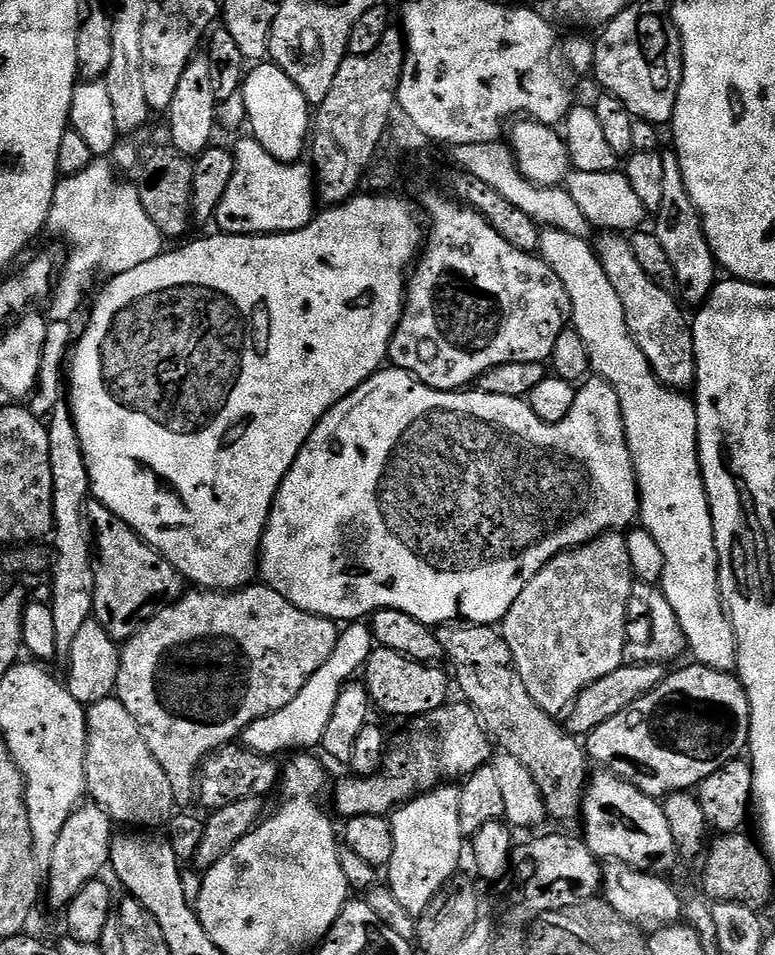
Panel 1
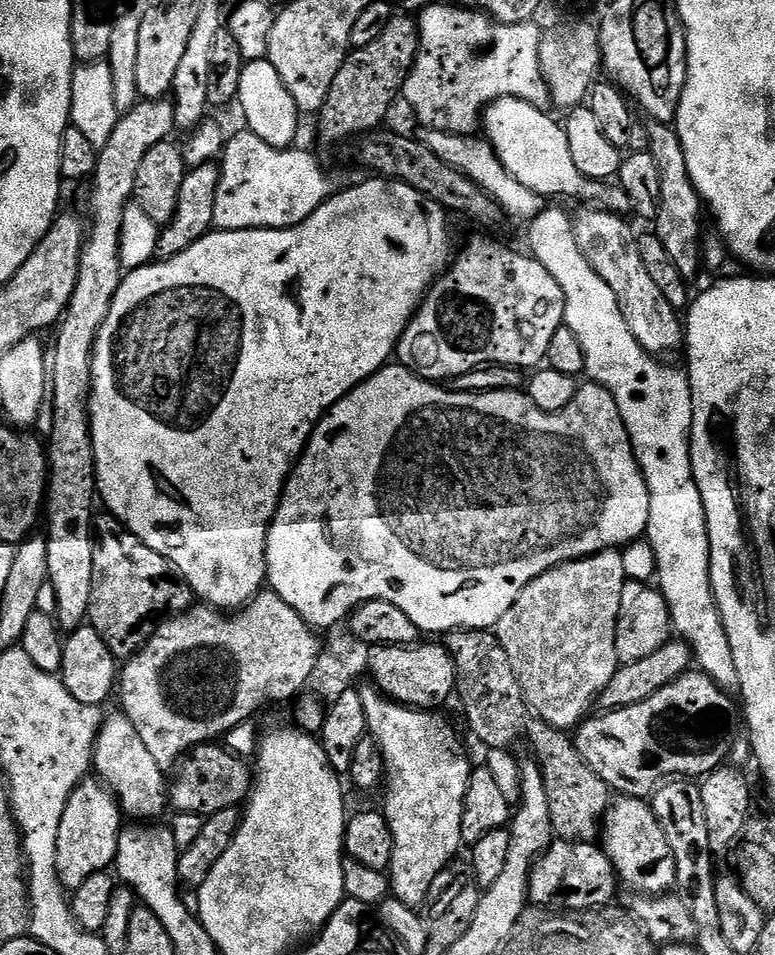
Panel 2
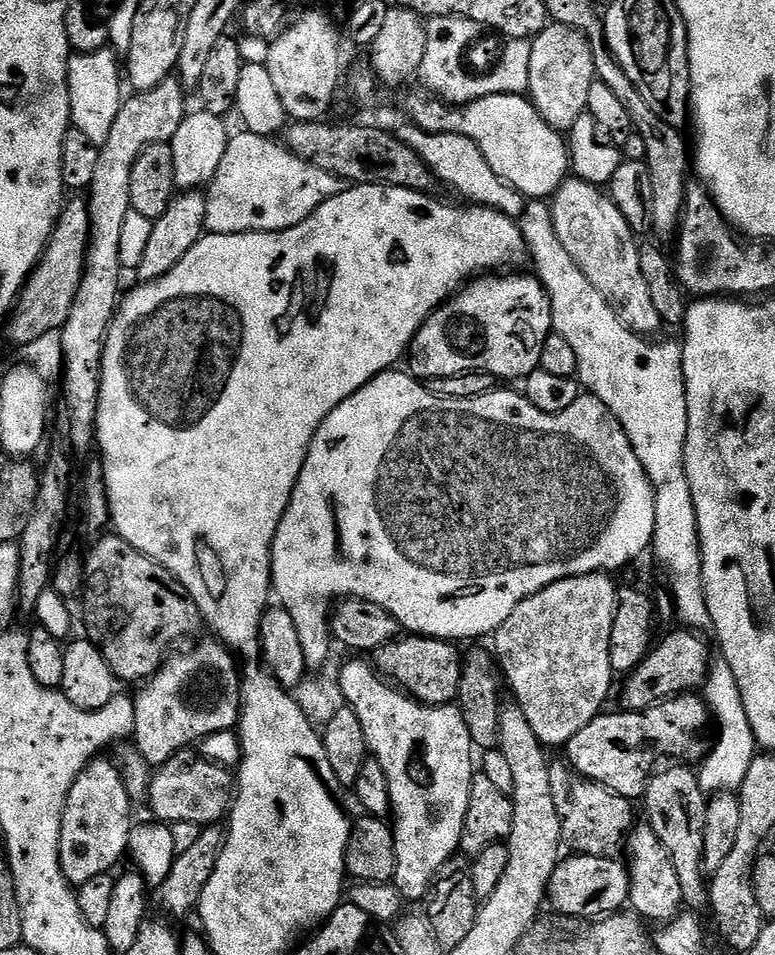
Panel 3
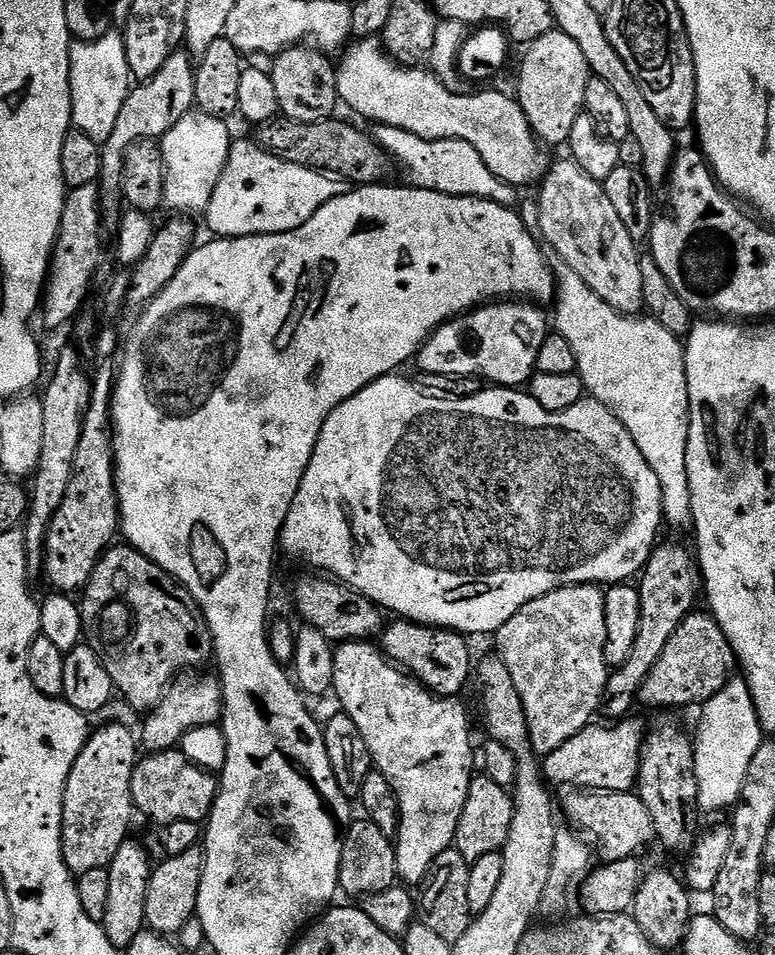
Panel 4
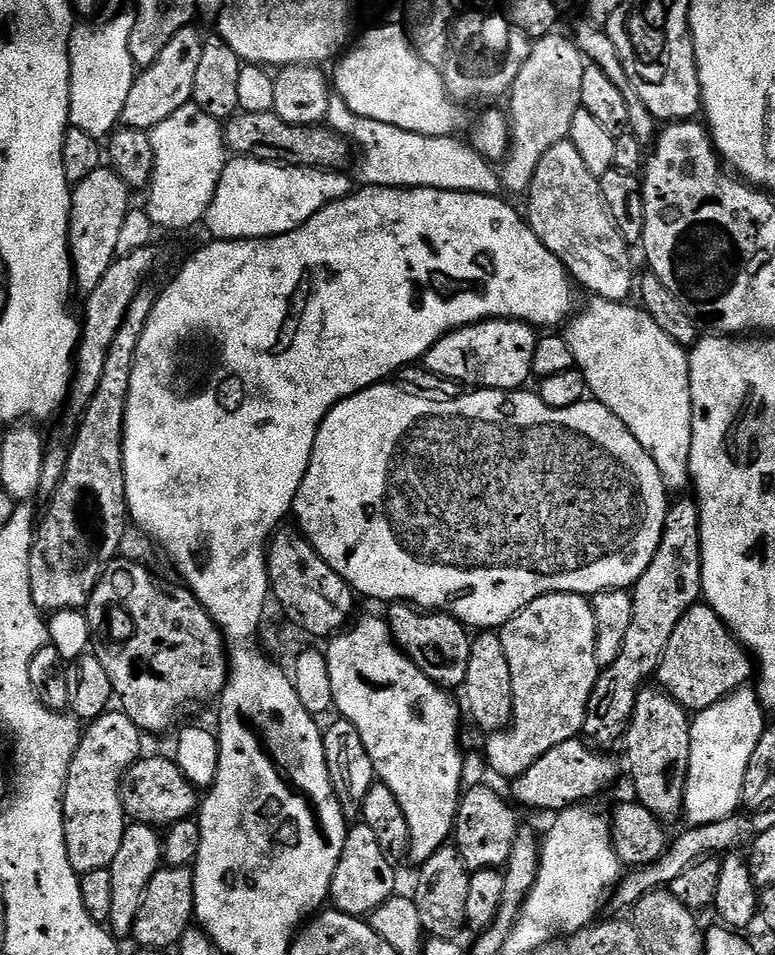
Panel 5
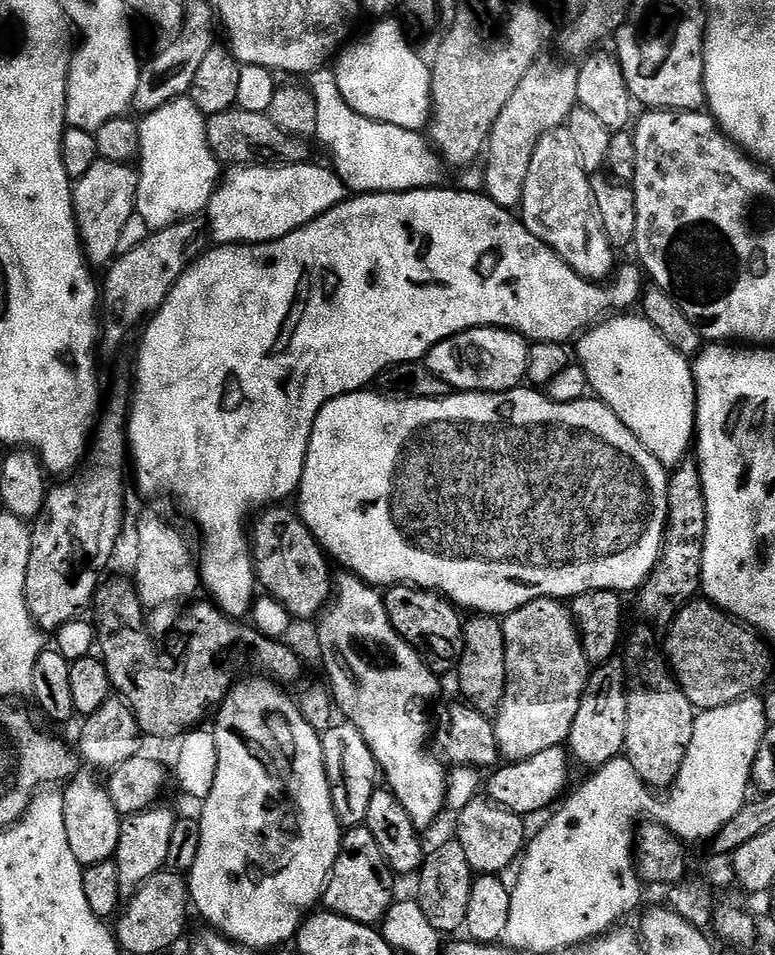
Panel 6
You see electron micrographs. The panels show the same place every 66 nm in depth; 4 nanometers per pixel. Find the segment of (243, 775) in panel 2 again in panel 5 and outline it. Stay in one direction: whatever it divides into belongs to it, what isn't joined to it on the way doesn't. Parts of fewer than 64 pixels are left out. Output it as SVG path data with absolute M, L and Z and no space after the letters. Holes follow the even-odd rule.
M147 756L129 766L128 773L120 783L120 797L125 817L138 824L153 826L167 826L179 820L189 819L198 808L198 788L188 780L175 759Z

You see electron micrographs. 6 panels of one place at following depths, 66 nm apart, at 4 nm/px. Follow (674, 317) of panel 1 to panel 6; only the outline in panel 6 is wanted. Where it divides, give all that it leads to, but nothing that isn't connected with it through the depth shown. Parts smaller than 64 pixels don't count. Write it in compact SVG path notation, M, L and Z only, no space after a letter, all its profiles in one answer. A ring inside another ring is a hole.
M567 126L547 132L534 146L534 158L530 158L530 174L526 174L526 190L518 209L526 230L534 234L546 246L550 246L573 270L586 280L604 282L613 275L617 267L617 249L612 247L602 224L602 214L598 212L598 202L594 202L594 190L590 174L578 158L578 145L574 143L574 134Z

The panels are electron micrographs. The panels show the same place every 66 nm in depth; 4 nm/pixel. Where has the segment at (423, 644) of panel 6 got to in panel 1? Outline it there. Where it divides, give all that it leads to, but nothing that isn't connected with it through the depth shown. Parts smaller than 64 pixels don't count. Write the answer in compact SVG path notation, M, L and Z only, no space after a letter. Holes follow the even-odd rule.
M376 646L362 669L362 683L367 686L368 696L377 713L415 718L430 714L449 703L450 676L445 672L436 664L423 664L406 654L398 654L398 650Z

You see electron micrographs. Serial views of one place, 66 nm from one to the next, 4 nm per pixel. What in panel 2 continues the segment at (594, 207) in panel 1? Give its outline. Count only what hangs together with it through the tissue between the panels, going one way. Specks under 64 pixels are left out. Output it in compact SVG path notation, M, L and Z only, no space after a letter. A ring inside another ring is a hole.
M502 98L485 108L482 132L506 171L539 196L569 196L572 200L585 200L585 205L595 206L605 212L627 213L630 205L626 190L622 190L616 182L586 178L582 170L574 166L574 158L570 158L563 123L548 114L545 109L535 108L530 102Z

